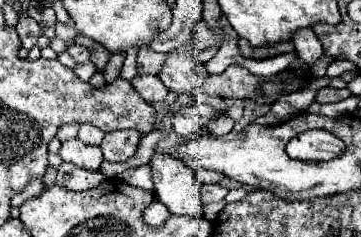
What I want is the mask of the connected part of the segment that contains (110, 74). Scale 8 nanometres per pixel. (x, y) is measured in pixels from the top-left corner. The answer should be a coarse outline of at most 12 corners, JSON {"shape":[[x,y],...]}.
{"shape":[[111,53],[103,75],[111,83],[119,77],[125,53]]}

